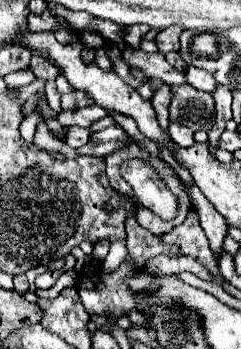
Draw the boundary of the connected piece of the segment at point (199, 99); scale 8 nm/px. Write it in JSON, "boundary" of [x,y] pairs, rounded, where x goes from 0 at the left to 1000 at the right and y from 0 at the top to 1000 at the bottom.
{"boundary":[[[784,241],[718,246],[718,287],[701,321],[710,321],[701,344],[776,361],[801,378],[817,372],[867,378],[867,367],[884,367],[892,344],[884,275],[867,264],[809,258]]]}

